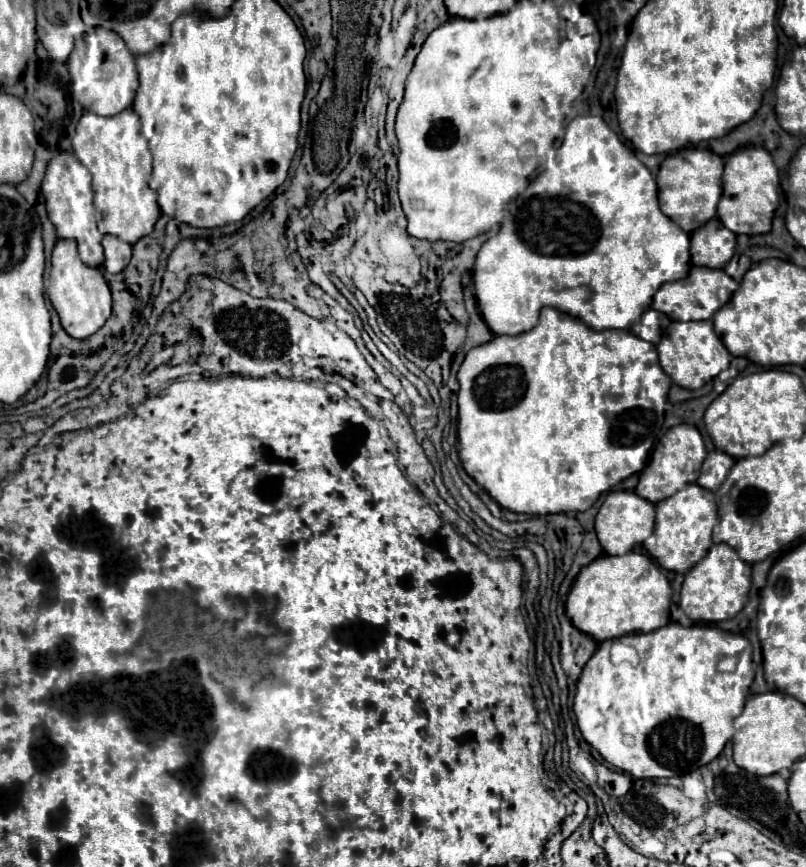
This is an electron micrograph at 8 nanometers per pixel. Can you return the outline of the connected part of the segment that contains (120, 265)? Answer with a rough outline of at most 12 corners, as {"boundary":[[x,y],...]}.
{"boundary":[[104,235],[104,267],[120,273],[128,267],[132,245]]}

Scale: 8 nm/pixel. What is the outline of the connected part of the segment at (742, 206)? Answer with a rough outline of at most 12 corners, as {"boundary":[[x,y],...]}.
{"boundary":[[766,149],[726,159],[718,219],[732,233],[772,229],[778,169]]}

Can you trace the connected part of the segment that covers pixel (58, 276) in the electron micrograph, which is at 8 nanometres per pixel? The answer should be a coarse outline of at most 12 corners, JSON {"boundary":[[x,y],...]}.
{"boundary":[[58,239],[48,299],[74,339],[112,313],[110,287]]}

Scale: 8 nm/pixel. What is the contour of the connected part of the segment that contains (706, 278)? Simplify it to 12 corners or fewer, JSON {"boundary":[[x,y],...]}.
{"boundary":[[692,266],[664,283],[652,307],[674,321],[710,319],[738,283]]}

